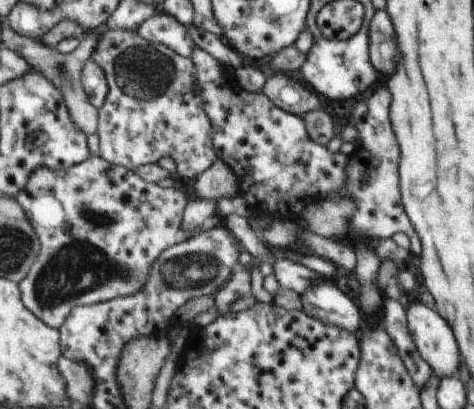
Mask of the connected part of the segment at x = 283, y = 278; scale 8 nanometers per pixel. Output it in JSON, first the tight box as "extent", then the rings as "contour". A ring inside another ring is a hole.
{"extent":[272,258,321,296],"contour":[[[288,258],[275,261],[272,273],[282,288],[291,289],[300,296],[312,288],[313,284],[321,277],[306,265]]]}

